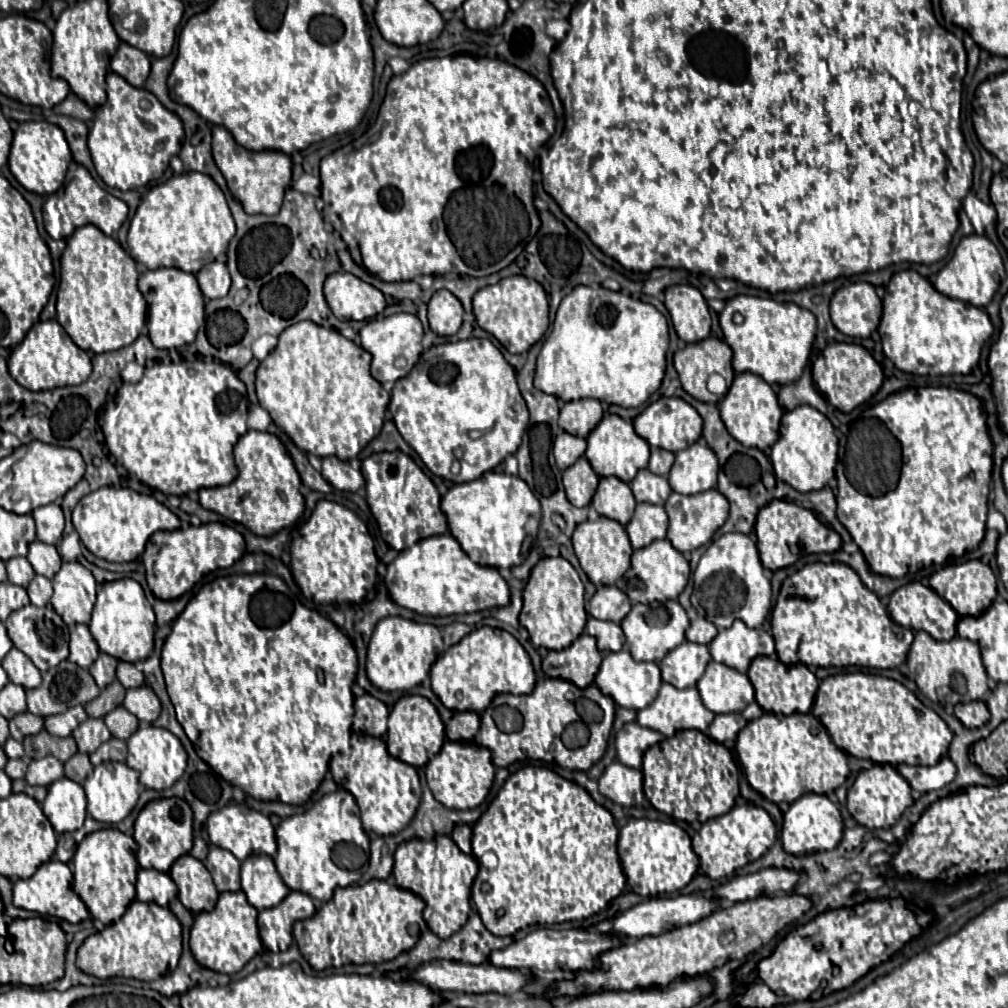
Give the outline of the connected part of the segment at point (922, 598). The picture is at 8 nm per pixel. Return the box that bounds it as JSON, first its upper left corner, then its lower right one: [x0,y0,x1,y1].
[888,582,958,640]

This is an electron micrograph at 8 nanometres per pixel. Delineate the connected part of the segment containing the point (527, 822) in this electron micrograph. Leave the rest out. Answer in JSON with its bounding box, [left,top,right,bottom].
[472,766,626,936]

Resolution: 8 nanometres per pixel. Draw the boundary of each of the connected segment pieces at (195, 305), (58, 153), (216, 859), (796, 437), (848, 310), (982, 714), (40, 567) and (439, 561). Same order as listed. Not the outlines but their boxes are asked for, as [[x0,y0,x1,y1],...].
[[138,268,204,348],[10,122,72,196],[206,846,240,892],[772,404,838,492],[830,282,882,338],[954,702,990,728],[26,540,62,578],[384,534,510,616]]

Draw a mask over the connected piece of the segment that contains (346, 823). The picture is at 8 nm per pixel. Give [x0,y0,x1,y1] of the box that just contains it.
[274,788,370,902]

